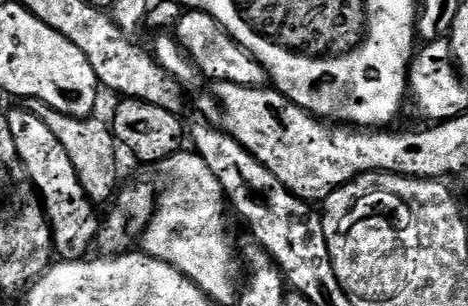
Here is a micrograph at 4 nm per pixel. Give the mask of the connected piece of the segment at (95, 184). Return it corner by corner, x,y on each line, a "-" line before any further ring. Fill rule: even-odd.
37,99
23,100
22,107
23,110
34,113
34,117
42,120
50,129
50,133
54,133
54,137
58,137
58,141
62,141
62,149
66,149
66,153
70,153
70,161
82,181
82,189
86,189
88,198
92,200
93,204
101,205
100,203
104,202
107,204
118,190
115,159
118,144
111,126
105,120
103,123
102,120
96,119
97,117
75,119
69,115
63,115
58,113
58,109

